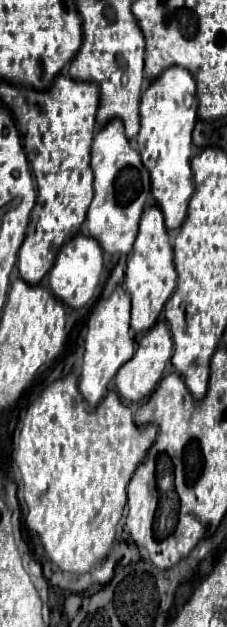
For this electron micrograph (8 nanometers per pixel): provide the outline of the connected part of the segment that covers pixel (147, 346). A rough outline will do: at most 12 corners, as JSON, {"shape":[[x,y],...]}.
{"shape":[[158,321],[116,373],[118,395],[144,403],[172,357],[172,335]]}

